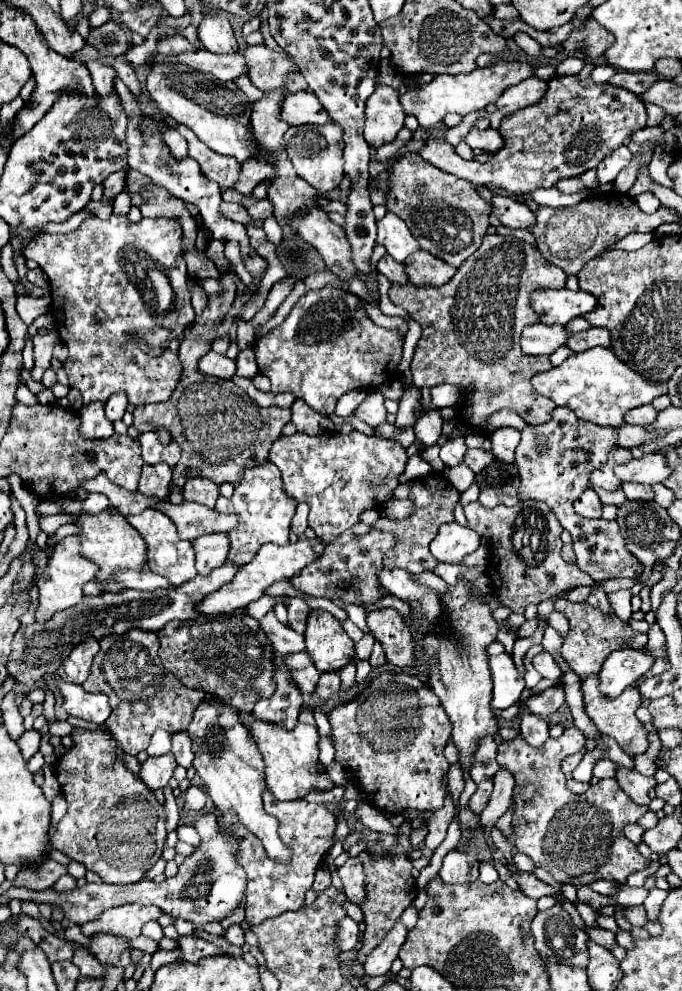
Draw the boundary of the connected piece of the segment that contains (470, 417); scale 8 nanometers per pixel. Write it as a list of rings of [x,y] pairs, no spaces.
[[[486,234],[482,246],[458,268],[454,278],[440,288],[416,288],[414,284],[392,284],[388,296],[392,304],[400,304],[412,320],[422,326],[422,338],[412,358],[412,384],[418,388],[434,388],[438,384],[452,384],[460,390],[460,402],[456,404],[456,416],[478,432],[488,432],[488,420],[502,408],[514,410],[526,424],[540,424],[550,418],[554,402],[536,394],[532,376],[548,372],[552,368],[548,356],[526,356],[520,350],[520,334],[526,326],[540,322],[538,314],[530,306],[530,296],[536,290],[566,288],[566,274],[546,262],[540,250],[532,244],[516,240],[512,236]]]

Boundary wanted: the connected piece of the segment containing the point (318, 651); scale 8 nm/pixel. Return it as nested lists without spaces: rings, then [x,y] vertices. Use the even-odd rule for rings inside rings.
[[[310,610],[304,638],[306,638],[306,650],[312,654],[312,660],[314,660],[316,668],[322,670],[322,672],[340,670],[354,656],[354,642],[350,640],[346,630],[342,628],[342,622],[326,610]]]

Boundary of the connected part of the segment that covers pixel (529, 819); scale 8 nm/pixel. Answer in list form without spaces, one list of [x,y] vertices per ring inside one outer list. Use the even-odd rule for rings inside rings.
[[[570,726],[559,738],[549,737],[541,748],[528,746],[520,736],[498,746],[498,764],[508,766],[515,779],[516,810],[510,838],[516,844],[516,852],[528,854],[536,866],[544,868],[560,884],[584,886],[596,880],[624,884],[632,872],[646,870],[650,864],[650,860],[638,852],[636,844],[622,834],[622,828],[648,812],[648,806],[634,804],[620,786],[616,786],[616,780],[600,780],[584,794],[572,794],[566,788],[560,762],[579,752],[585,743],[582,732]]]

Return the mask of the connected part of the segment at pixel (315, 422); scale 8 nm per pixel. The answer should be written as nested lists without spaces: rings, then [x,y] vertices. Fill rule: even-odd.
[[[296,400],[292,404],[292,422],[296,426],[298,432],[316,436],[316,434],[324,434],[324,432],[332,432],[334,424],[328,416],[318,414],[316,410],[312,410],[308,404]]]

